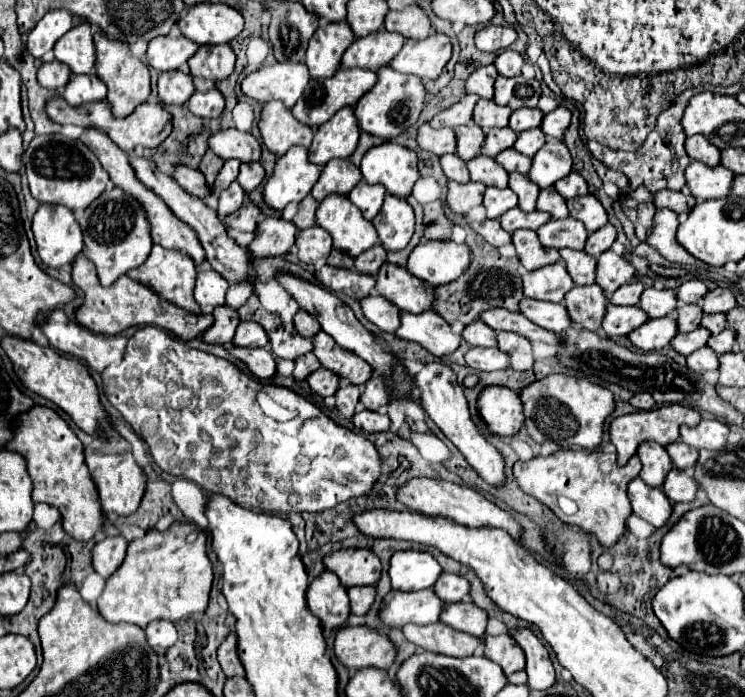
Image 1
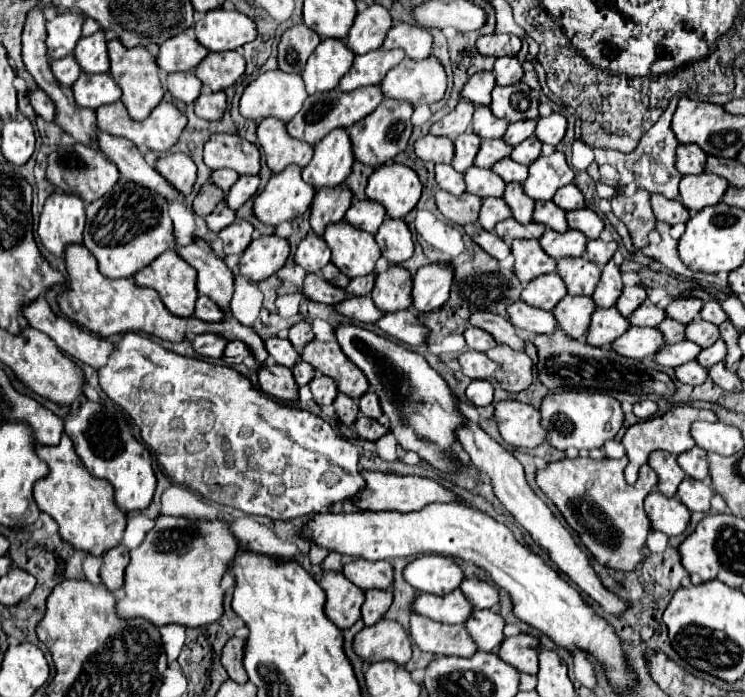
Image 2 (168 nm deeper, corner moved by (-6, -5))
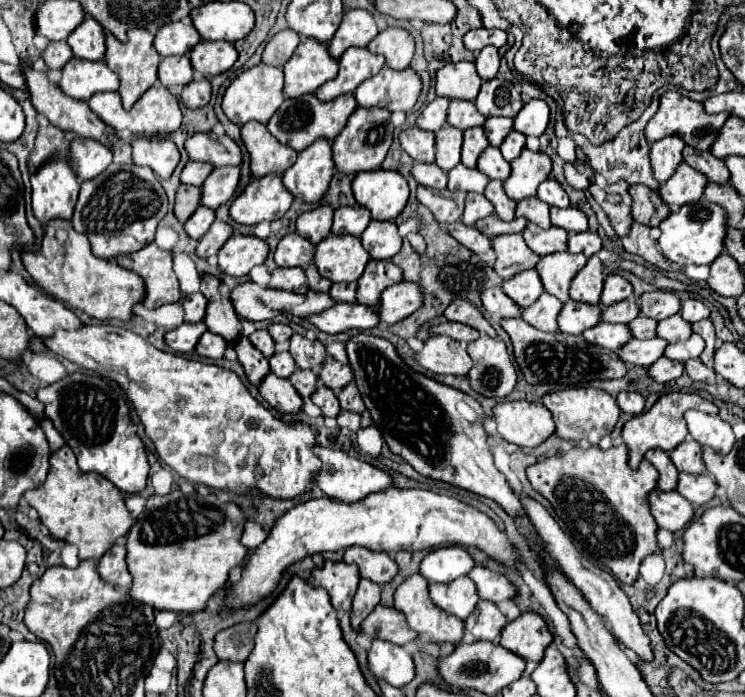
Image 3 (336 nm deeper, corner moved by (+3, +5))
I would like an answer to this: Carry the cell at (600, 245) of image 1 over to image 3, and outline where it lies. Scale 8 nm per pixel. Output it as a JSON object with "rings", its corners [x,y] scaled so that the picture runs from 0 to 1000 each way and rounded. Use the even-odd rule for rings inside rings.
{"rings":[[[781,331],[781,334],[765,334],[762,340],[762,360],[765,363],[784,363],[787,369],[795,369],[808,357],[808,343],[803,334]]]}

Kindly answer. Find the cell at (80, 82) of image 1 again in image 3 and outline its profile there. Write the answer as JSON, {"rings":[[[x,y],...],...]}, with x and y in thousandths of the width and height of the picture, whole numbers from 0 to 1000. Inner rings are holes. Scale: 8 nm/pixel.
{"rings":[[[99,82],[83,99],[81,128],[91,139],[115,145],[132,131],[156,131],[158,108],[145,99],[141,88],[115,88]]]}

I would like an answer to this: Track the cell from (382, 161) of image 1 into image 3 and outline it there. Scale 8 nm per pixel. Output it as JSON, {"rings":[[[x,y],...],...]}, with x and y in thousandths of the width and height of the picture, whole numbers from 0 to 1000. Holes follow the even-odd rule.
{"rings":[[[502,242],[502,248],[481,248],[472,260],[481,294],[497,300],[499,314],[529,317],[545,297],[548,263],[532,245]]]}

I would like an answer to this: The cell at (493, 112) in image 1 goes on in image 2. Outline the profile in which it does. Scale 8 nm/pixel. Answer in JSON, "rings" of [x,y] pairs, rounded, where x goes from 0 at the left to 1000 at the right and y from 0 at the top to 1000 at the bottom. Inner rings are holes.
{"rings":[[[638,154],[635,174],[632,174],[632,188],[643,194],[646,199],[670,199],[675,197],[675,188],[681,185],[683,176],[675,176],[672,171],[664,171],[659,165],[656,154]]]}

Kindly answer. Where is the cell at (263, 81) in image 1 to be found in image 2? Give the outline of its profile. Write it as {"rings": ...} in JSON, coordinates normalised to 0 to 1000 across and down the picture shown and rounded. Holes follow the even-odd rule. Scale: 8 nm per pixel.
{"rings":[[[374,99],[369,102],[358,102],[353,108],[348,108],[340,119],[334,119],[321,142],[321,162],[329,168],[329,171],[337,171],[337,174],[350,174],[350,171],[358,171],[358,168],[369,168],[380,176],[385,176],[388,171],[393,171],[407,145],[412,142],[412,131],[407,125],[407,113],[404,108],[399,105],[380,105]]]}

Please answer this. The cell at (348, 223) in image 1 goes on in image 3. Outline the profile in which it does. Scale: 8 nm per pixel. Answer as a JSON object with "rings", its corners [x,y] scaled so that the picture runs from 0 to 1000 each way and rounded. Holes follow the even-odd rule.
{"rings":[[[443,334],[424,352],[421,377],[427,380],[427,389],[432,397],[448,403],[448,406],[470,406],[483,400],[489,392],[489,383],[497,372],[497,363],[486,357],[486,349],[481,340],[454,340]]]}

